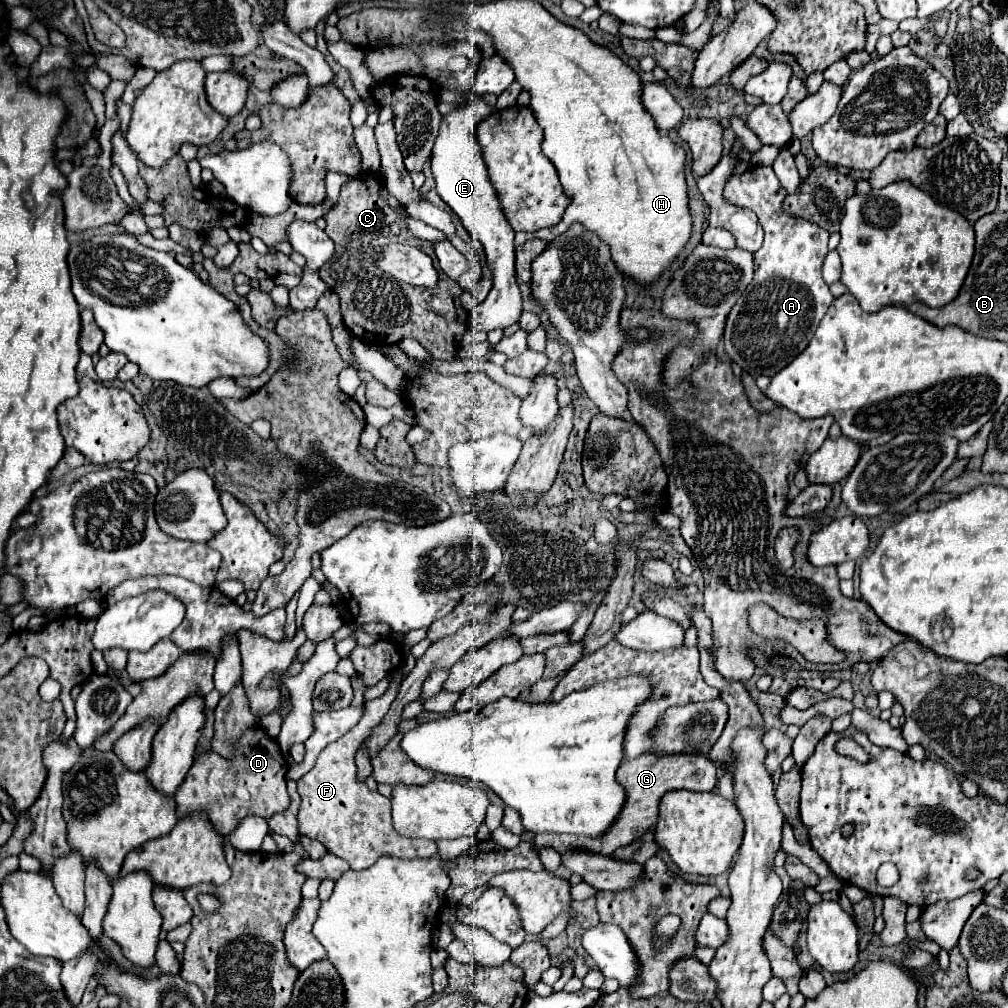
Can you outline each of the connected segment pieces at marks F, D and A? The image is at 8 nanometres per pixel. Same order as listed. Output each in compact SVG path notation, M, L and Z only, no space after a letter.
M393 680L383 696L367 702L367 714L363 714L357 726L353 726L339 742L325 746L315 766L297 780L297 792L301 796L301 808L297 814L299 834L321 840L329 852L347 860L351 870L365 870L373 866L381 856L403 860L439 856L439 848L435 842L403 838L401 834L397 834L391 824L391 800L381 796L379 792L371 792L363 782L357 780L355 752L359 744L371 734L371 728L377 726L379 720L385 716L397 692L399 682Z
M247 730L237 742L237 754L233 760L225 760L215 752L195 758L191 770L175 794L177 816L185 818L189 814L203 812L213 828L227 838L249 814L271 818L273 814L287 810L289 794L285 776L287 764L277 742L265 732L259 734L257 730Z
M751 166L745 174L733 176L723 190L729 204L753 210L765 230L763 246L753 252L753 282L731 308L723 334L727 356L753 378L771 378L797 358L835 300L821 276L823 258L829 252L829 232L805 218L787 214L783 210L785 196L787 190L779 184L771 166Z

